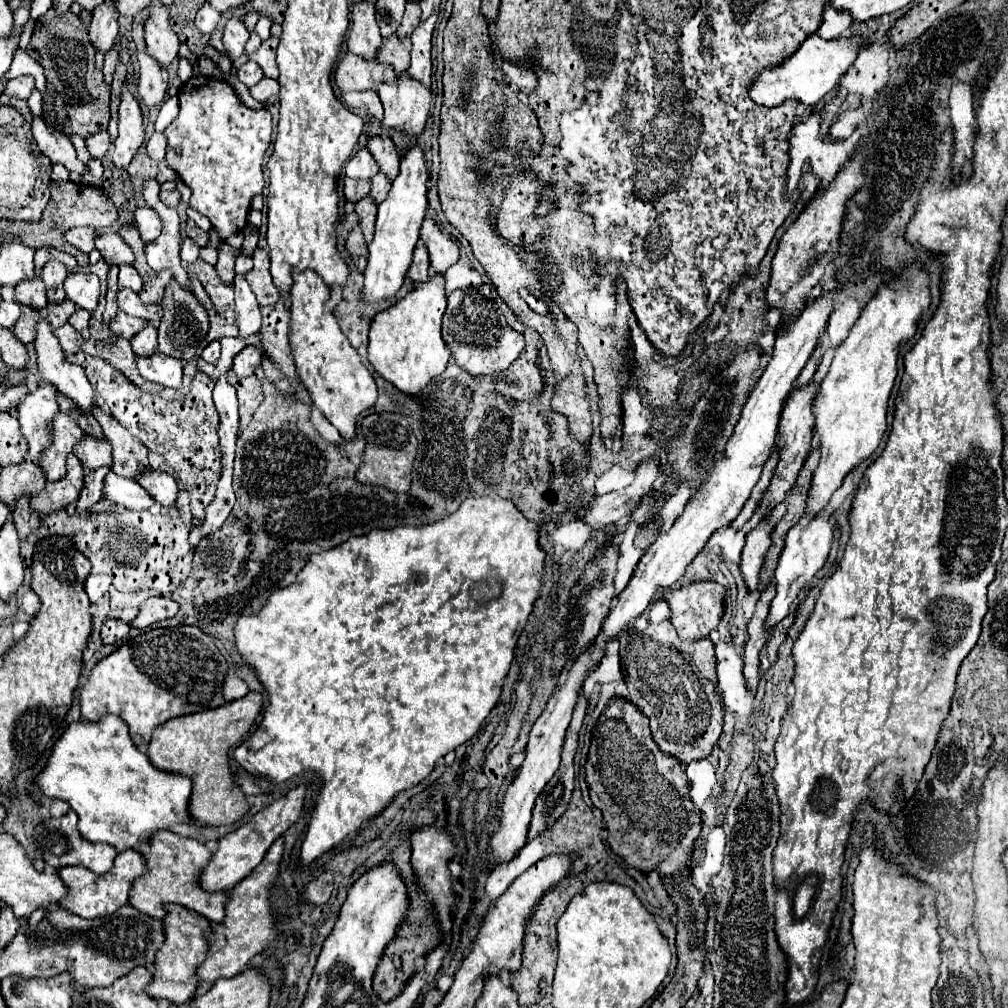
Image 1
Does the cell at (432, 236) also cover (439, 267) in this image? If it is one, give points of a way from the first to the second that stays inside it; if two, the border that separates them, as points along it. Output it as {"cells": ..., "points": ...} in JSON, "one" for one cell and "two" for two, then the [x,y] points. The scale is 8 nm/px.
{"cells":"one","points":[[436,251]]}

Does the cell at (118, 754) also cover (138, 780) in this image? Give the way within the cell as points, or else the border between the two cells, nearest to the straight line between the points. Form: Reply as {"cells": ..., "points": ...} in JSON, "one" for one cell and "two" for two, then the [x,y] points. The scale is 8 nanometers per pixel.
{"cells":"one","points":[[132,780]]}

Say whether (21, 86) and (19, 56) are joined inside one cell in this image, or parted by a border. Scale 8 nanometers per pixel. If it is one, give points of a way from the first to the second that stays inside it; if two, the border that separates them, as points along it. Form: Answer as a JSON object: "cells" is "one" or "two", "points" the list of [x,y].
{"cells":"two","points":[[8,80],[11,80],[11,78],[21,76],[32,76],[35,79],[36,88]]}

